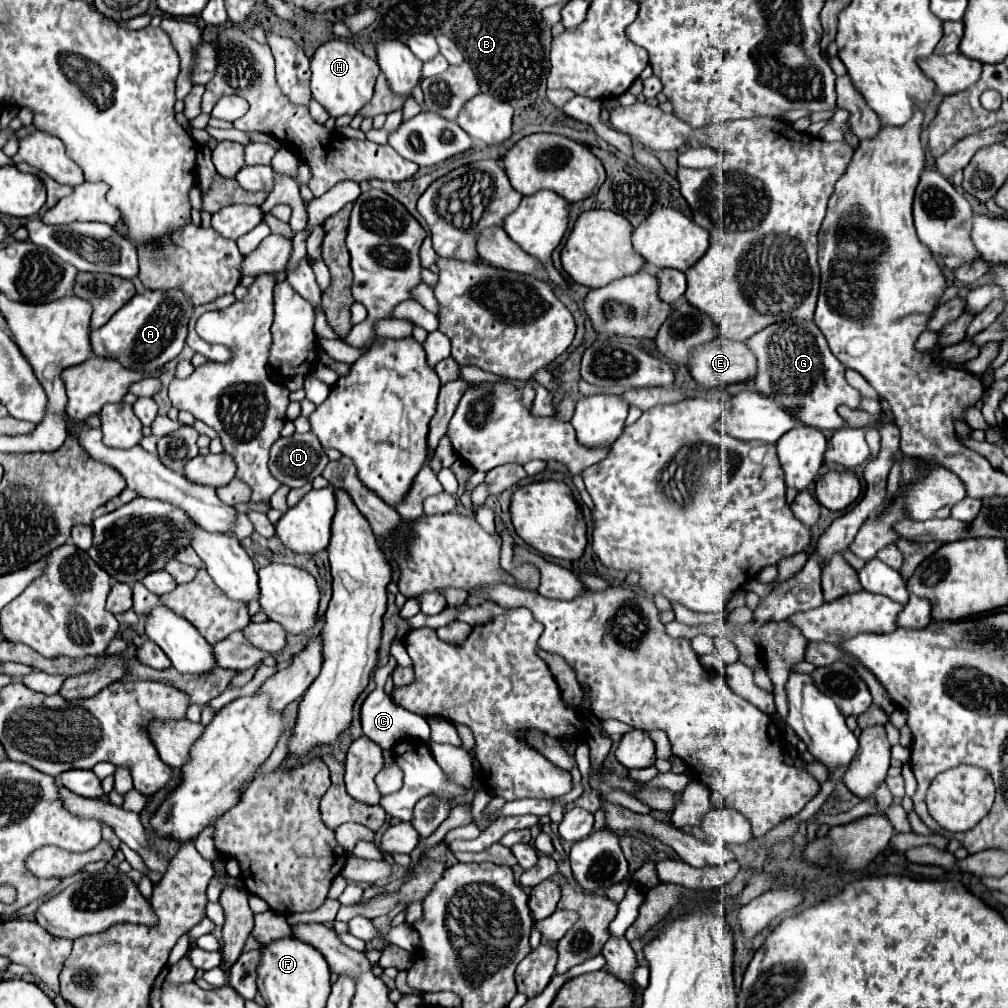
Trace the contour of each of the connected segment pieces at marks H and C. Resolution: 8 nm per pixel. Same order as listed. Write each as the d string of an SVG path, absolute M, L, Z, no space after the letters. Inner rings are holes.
M333 39L323 43L311 59L311 93L327 109L331 117L357 115L373 97L375 77L381 73L379 65L365 53L355 49L353 43Z
M389 655L387 665L378 667L374 671L373 679L376 683L375 691L371 691L371 693L367 695L367 699L363 701L363 705L361 705L361 729L363 729L363 735L369 737L373 743L377 743L381 749L393 749L393 745L395 745L397 741L401 741L403 737L407 737L407 735L409 735L409 737L423 739L423 741L429 741L429 733L431 733L431 731L429 731L429 725L427 725L427 721L425 721L425 717L403 709L403 707L397 705L391 697L385 695L384 685L396 666L397 662Z

